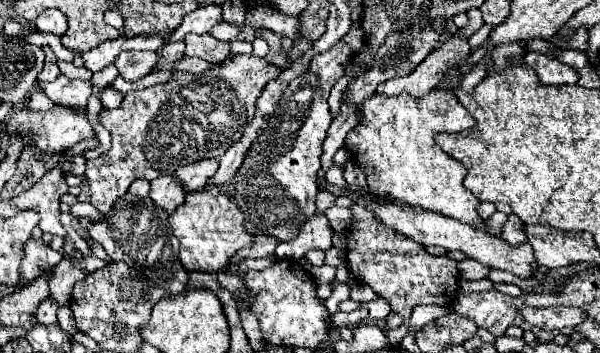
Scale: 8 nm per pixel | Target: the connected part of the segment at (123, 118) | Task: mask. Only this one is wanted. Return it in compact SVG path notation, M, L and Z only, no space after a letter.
M232 56L222 66L202 74L172 70L168 82L128 92L122 106L100 112L102 126L112 134L112 146L86 164L90 204L106 214L134 180L156 180L174 174L178 166L202 158L220 158L242 136L244 126L256 112L256 98L282 70L266 58Z

